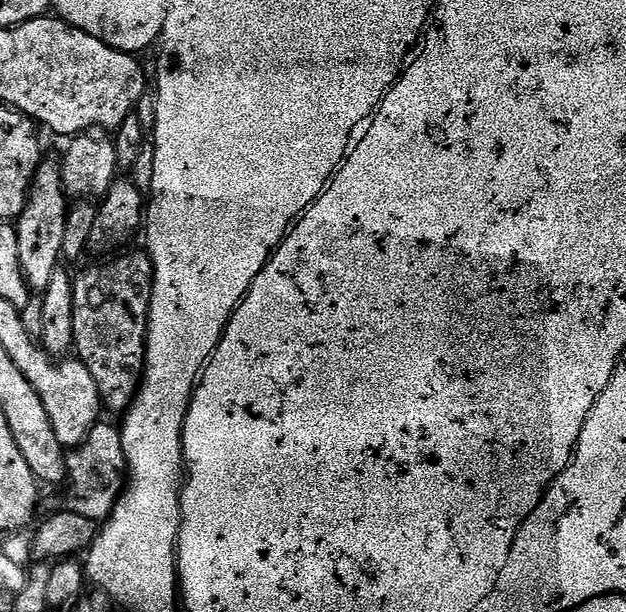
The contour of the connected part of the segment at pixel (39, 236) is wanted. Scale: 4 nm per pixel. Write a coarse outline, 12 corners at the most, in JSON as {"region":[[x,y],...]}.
{"region":[[43,158],[18,214],[20,269],[31,292],[60,270],[68,196]]}

